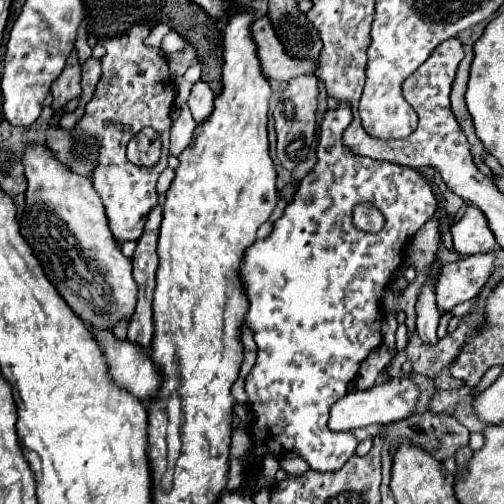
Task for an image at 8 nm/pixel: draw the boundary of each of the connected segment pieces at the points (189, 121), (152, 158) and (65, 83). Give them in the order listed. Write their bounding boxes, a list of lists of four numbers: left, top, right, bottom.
[[170,103,196,157],[126,127,160,167],[52,51,82,113]]

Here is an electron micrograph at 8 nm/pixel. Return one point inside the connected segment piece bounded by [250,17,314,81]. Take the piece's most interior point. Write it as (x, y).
(275, 64)

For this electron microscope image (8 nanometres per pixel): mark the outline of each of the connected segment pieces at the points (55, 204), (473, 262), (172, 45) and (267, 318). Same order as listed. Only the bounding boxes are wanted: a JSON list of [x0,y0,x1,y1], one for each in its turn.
[[20,145,138,329],[436,253,492,313],[162,31,186,55],[242,101,438,471]]

